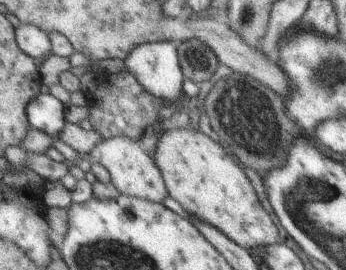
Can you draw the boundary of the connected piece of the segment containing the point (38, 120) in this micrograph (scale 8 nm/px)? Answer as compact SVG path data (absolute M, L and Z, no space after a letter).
M39 92L25 106L25 114L30 127L57 138L66 125L64 107L52 94Z

